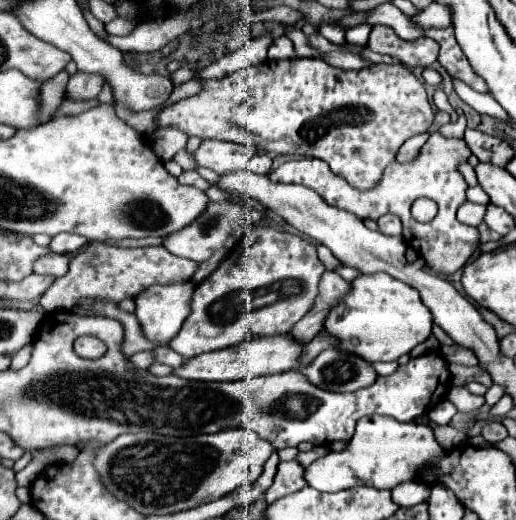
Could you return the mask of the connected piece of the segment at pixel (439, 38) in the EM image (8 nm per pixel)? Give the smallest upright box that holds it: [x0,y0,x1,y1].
[423,28,487,92]

